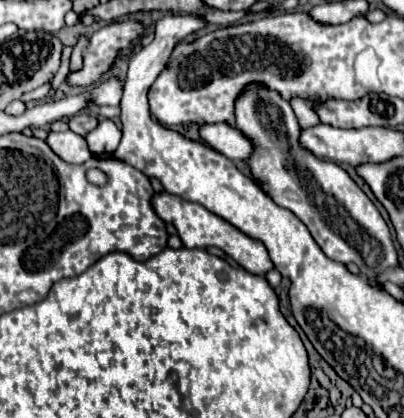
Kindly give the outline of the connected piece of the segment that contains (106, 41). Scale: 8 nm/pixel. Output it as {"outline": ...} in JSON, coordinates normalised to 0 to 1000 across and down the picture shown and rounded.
{"outline":[[[275,53],[240,72],[225,86],[225,105],[205,129],[205,163],[166,182],[171,201],[220,206],[250,187],[250,177],[270,172],[275,153],[290,144],[290,129],[354,81],[354,62],[344,53]]]}

